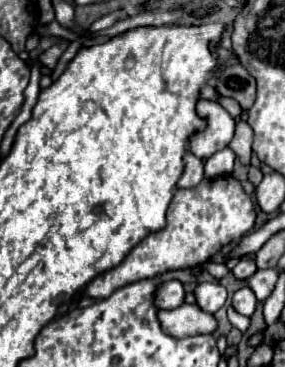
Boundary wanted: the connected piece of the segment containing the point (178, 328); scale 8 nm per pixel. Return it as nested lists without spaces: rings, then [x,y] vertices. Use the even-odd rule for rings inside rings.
[[[183,304],[175,310],[159,310],[159,322],[165,334],[173,338],[187,338],[195,334],[213,334],[217,328],[215,318],[195,304]]]

